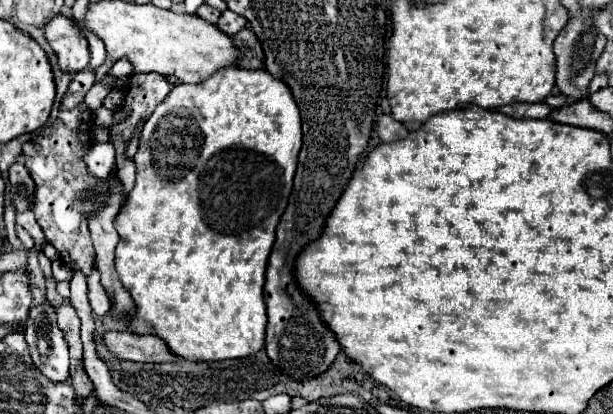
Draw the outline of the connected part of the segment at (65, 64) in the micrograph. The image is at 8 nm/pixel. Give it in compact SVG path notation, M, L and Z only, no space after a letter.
M54 16L54 20L50 20L44 28L44 36L52 46L62 72L76 74L86 68L90 60L88 42L68 16Z

